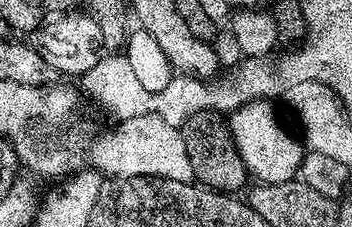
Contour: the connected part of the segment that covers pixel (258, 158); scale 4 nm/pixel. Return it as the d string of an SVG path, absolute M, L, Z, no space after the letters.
M264 98L244 103L230 113L229 123L248 173L261 184L284 184L300 175L305 144L296 133L295 137L283 125L282 118L275 113L275 108L270 102L270 99Z

